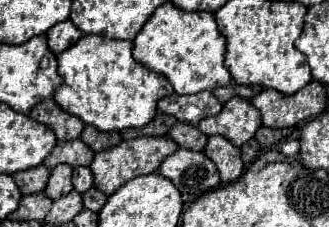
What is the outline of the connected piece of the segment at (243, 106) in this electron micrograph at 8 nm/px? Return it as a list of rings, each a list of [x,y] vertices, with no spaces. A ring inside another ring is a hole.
[[[231,97],[219,115],[205,117],[199,123],[199,129],[205,135],[223,135],[233,145],[241,147],[249,141],[261,127],[261,113],[243,97]]]

